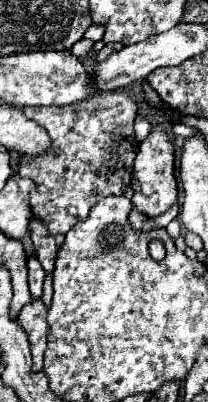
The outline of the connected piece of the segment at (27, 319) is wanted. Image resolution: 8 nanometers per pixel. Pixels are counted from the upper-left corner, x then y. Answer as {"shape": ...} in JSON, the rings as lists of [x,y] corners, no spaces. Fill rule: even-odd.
{"shape":[[[40,297],[32,299],[28,305],[24,305],[18,315],[18,321],[22,323],[22,327],[30,339],[30,349],[32,349],[32,357],[34,357],[34,363],[32,363],[34,371],[42,369],[44,351],[48,345],[50,325],[46,321],[46,315],[48,315],[48,307],[44,305],[44,301]]]}

